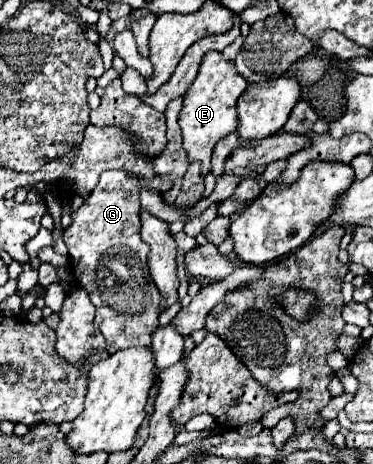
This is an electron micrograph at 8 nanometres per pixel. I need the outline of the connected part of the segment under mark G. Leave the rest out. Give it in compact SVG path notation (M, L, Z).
M117 170L109 175L100 177L100 182L95 187L91 196L83 202L79 210L71 216L71 226L65 228L65 244L69 250L69 260L71 260L71 272L75 280L79 282L81 288L89 292L89 298L95 306L95 324L105 336L107 342L107 352L117 352L121 348L129 346L149 346L151 344L151 332L159 324L159 314L161 314L161 292L155 286L149 266L147 266L147 254L149 246L141 240L139 236L139 190L141 184L129 176L125 170Z

